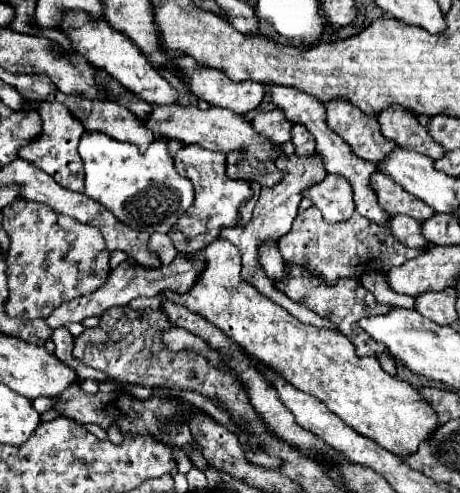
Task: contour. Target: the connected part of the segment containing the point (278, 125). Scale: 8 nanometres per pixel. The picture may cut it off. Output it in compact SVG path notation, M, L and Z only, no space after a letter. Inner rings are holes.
M280 110L256 114L256 118L252 120L252 126L260 136L266 136L270 142L278 146L290 140L292 122L288 122Z

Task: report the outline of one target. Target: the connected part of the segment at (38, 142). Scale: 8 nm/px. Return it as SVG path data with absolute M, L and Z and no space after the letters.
M36 102L38 104L38 114L42 118L42 132L38 138L34 138L30 144L20 148L20 156L24 160L30 160L44 172L48 172L60 186L74 190L74 192L84 192L84 168L82 168L82 158L78 156L78 142L84 132L82 124L70 116L68 108L58 102Z

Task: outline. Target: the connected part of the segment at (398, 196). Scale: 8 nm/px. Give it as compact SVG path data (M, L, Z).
M374 172L370 186L376 192L378 204L388 214L406 214L416 218L418 222L424 222L434 214L434 210L428 204L406 192L400 184L396 184L390 176L384 176L382 172Z

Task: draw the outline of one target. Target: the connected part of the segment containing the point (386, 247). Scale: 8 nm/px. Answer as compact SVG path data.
M310 206L308 210L300 212L292 224L292 230L288 236L282 236L282 242L278 242L278 248L282 250L282 256L286 262L292 262L306 270L316 270L318 276L326 284L336 284L340 278L354 278L360 280L360 276L368 270L382 270L388 272L394 266L404 264L406 260L425 253L427 249L415 249L400 244L384 226L374 224L372 220L366 220L358 212L346 222L338 224L326 224L318 208Z

